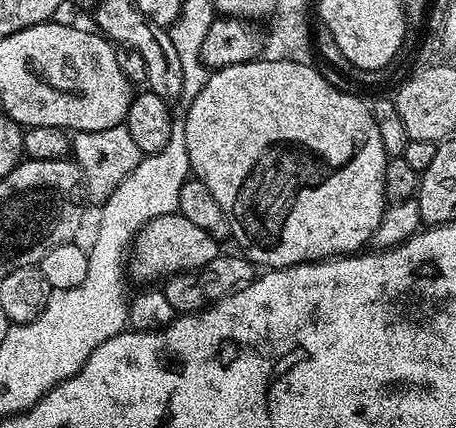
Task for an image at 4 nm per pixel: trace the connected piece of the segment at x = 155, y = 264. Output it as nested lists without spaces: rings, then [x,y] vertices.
[[[177,212],[156,216],[144,224],[135,235],[128,251],[128,274],[134,278],[159,278],[165,280],[172,274],[181,274],[183,270],[199,270],[220,253],[219,239],[208,236],[204,228],[192,224],[183,214]]]

